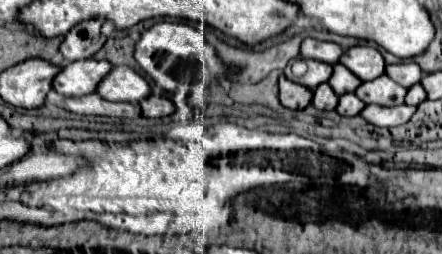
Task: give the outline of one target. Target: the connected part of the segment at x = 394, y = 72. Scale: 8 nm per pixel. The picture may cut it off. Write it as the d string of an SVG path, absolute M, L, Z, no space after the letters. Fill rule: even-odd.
M410 61L410 63L386 65L386 71L384 71L384 73L386 73L392 81L396 81L398 85L410 89L412 85L416 85L416 83L420 81L420 71L422 71L422 69L420 69L414 61Z

